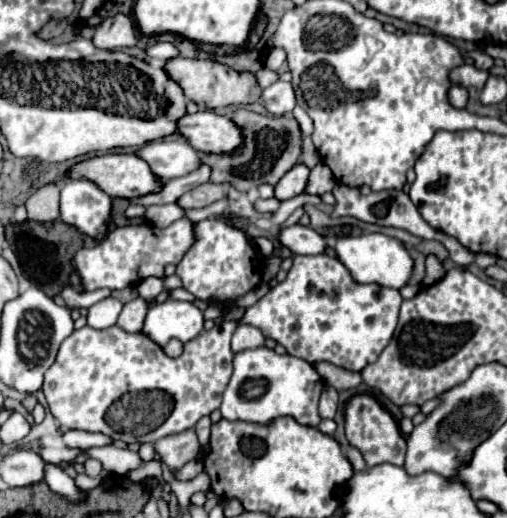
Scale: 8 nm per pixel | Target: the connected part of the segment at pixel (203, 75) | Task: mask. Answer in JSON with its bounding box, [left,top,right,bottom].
[165,58,261,108]

